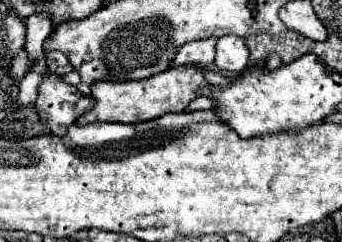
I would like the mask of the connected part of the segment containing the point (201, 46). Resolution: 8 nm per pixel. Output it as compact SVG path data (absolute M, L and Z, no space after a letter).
M204 38L204 40L196 40L196 42L188 42L184 46L180 46L172 66L198 66L198 68L206 68L214 62L216 56L216 42L218 38Z

